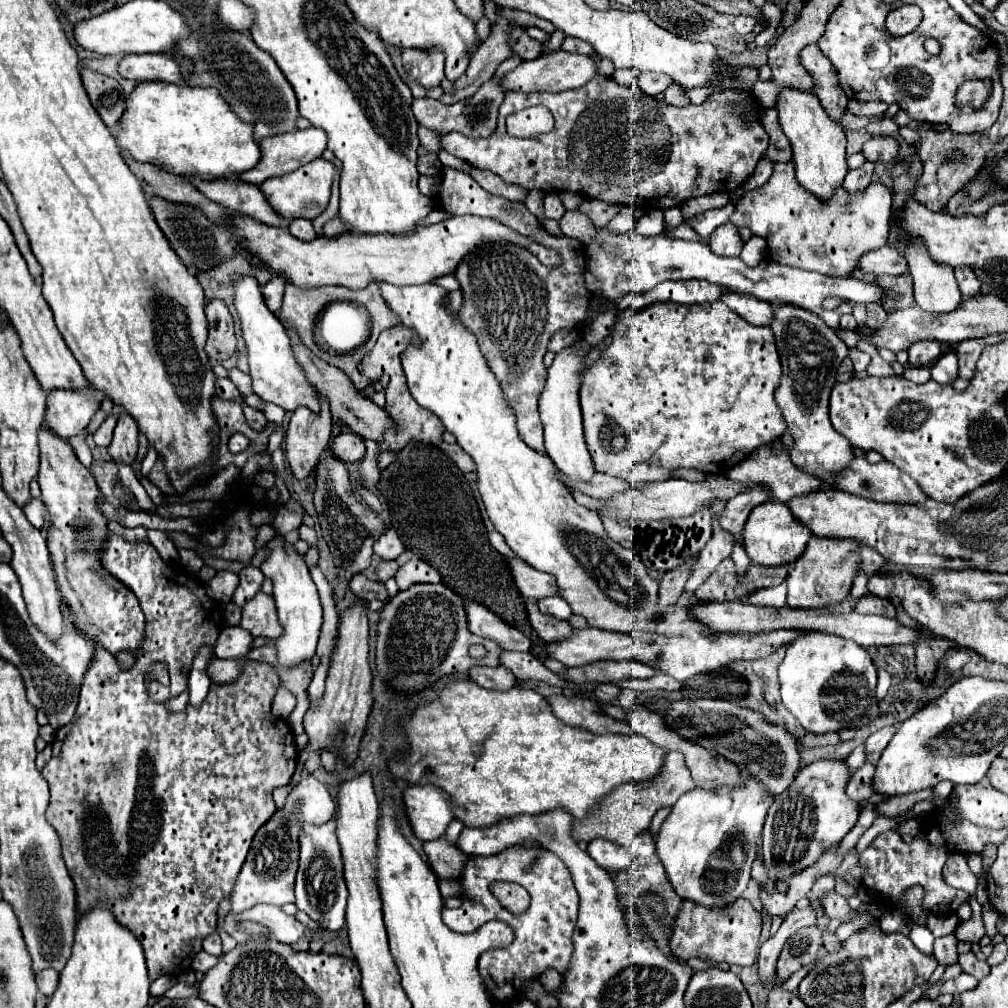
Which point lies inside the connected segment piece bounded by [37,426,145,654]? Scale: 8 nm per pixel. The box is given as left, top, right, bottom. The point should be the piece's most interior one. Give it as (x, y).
(78, 526)

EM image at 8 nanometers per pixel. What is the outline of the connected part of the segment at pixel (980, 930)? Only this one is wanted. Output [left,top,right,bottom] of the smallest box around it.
[955,898,985,944]

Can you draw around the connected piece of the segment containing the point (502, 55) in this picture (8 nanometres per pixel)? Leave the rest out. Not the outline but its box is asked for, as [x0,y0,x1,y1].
[441,18,513,104]

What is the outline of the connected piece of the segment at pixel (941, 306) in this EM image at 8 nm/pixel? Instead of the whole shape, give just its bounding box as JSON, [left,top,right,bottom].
[905,240,961,314]

